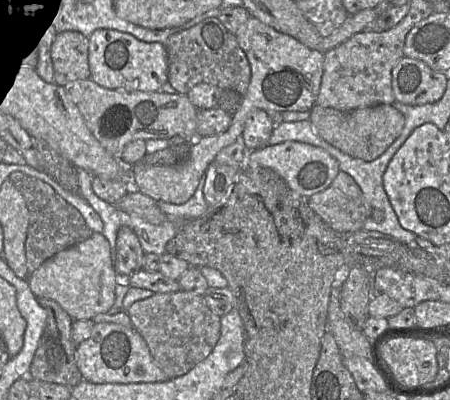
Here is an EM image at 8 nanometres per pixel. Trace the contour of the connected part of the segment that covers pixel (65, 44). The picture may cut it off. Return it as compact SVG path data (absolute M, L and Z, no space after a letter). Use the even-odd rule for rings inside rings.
M82 34L56 37L49 56L54 84L65 87L90 77L88 42Z

